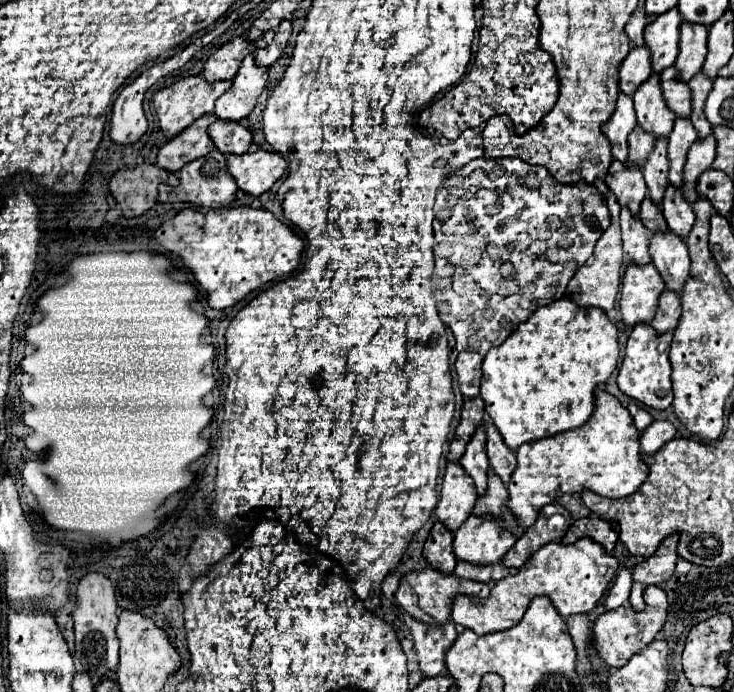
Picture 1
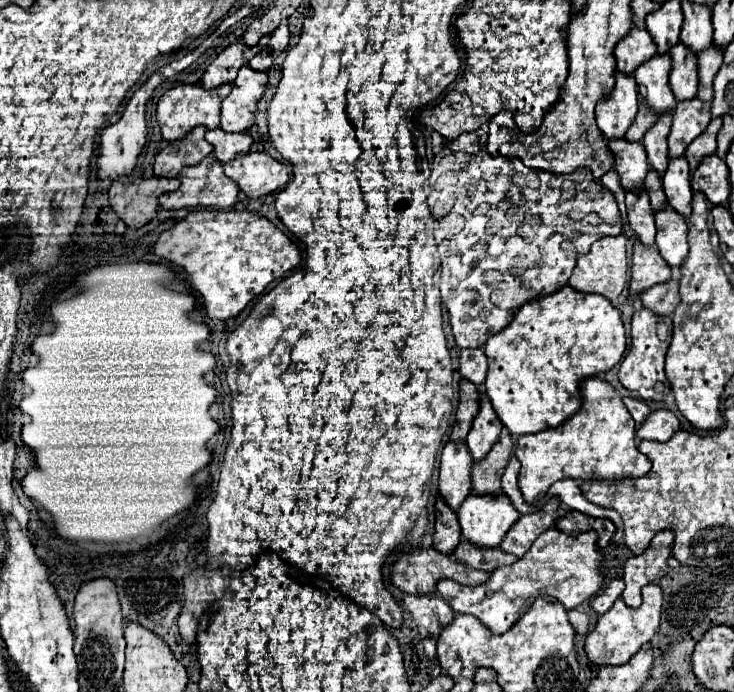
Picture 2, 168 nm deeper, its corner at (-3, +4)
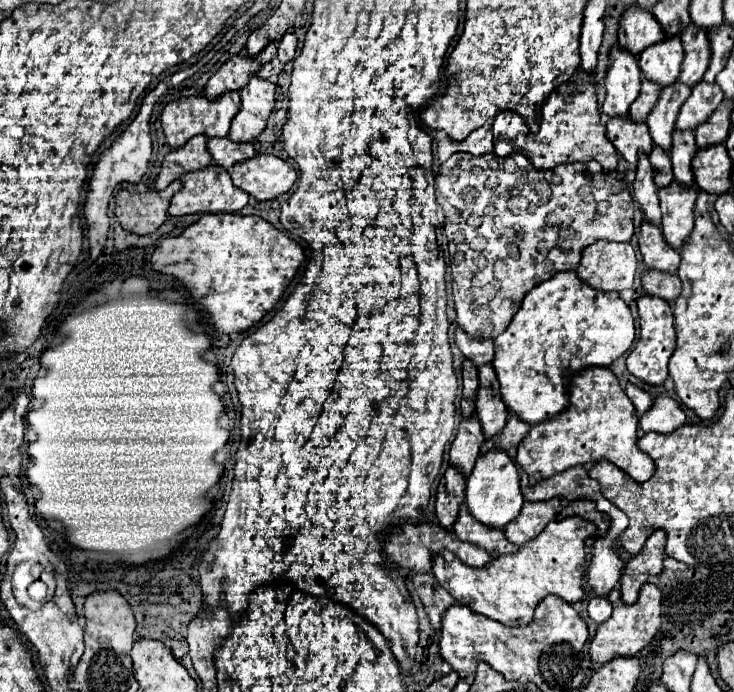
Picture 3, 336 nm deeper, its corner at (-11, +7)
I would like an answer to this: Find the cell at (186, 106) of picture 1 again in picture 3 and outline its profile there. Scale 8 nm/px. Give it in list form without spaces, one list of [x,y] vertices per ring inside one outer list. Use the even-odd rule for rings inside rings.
[[[226,92],[224,96],[218,96],[216,100],[208,100],[206,96],[188,96],[188,98],[178,98],[166,104],[160,122],[162,130],[166,134],[166,140],[170,148],[180,148],[184,146],[192,136],[206,134],[206,136],[228,136],[230,122],[240,110],[240,94],[238,92]]]

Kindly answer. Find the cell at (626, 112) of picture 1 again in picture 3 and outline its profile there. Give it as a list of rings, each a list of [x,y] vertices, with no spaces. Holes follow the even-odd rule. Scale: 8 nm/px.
[[[612,48],[612,64],[606,74],[606,100],[602,104],[602,112],[608,118],[628,118],[632,102],[640,94],[642,72],[638,68],[636,56],[624,52],[622,48]]]

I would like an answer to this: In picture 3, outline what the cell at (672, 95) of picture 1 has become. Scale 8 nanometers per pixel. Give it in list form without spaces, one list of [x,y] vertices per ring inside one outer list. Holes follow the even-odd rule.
[[[690,24],[682,34],[680,34],[680,40],[682,40],[682,46],[684,46],[684,62],[682,62],[682,72],[680,72],[680,82],[694,88],[708,64],[710,64],[710,44],[708,44],[708,38],[706,38],[706,32],[702,28],[696,28],[694,24]]]

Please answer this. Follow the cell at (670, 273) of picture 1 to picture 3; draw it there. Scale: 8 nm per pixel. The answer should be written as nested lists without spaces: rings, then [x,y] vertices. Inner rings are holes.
[[[672,182],[670,186],[660,188],[658,196],[662,208],[664,238],[672,248],[678,250],[692,232],[692,208],[696,202],[696,188],[682,188],[678,182]]]

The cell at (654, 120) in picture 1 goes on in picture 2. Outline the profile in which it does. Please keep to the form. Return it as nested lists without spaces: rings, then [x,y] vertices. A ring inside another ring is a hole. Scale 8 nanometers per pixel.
[[[654,55],[634,71],[638,85],[638,99],[650,105],[656,113],[664,113],[676,107],[676,99],[668,85],[672,59],[670,55]]]

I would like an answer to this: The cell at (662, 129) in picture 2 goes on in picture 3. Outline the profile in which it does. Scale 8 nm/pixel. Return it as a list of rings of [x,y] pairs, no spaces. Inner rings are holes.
[[[676,82],[668,88],[662,88],[660,100],[656,102],[654,110],[646,118],[646,124],[650,128],[650,136],[656,146],[660,146],[664,152],[670,152],[672,148],[672,132],[676,118],[680,114],[682,104],[690,96],[690,88],[682,82]]]

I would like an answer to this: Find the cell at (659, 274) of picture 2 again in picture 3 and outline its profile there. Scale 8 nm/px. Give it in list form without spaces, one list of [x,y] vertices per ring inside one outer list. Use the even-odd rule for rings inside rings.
[[[644,222],[638,234],[640,252],[644,256],[644,264],[650,270],[660,270],[668,274],[676,274],[676,268],[680,266],[680,254],[678,250],[670,248],[668,242],[662,236],[662,230],[650,222]]]

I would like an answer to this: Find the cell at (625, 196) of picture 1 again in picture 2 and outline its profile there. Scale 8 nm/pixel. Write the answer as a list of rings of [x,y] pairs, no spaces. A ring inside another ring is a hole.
[[[608,139],[608,147],[614,155],[614,169],[620,175],[622,187],[626,191],[636,191],[642,187],[644,175],[648,173],[644,145],[626,139]]]

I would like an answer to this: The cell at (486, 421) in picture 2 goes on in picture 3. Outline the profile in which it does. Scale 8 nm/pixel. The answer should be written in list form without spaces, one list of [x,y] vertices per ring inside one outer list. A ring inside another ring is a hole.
[[[484,364],[478,368],[480,388],[476,396],[476,416],[482,424],[484,438],[492,438],[502,432],[504,424],[508,422],[508,408],[500,396],[500,384],[496,380],[496,372],[492,364]]]

